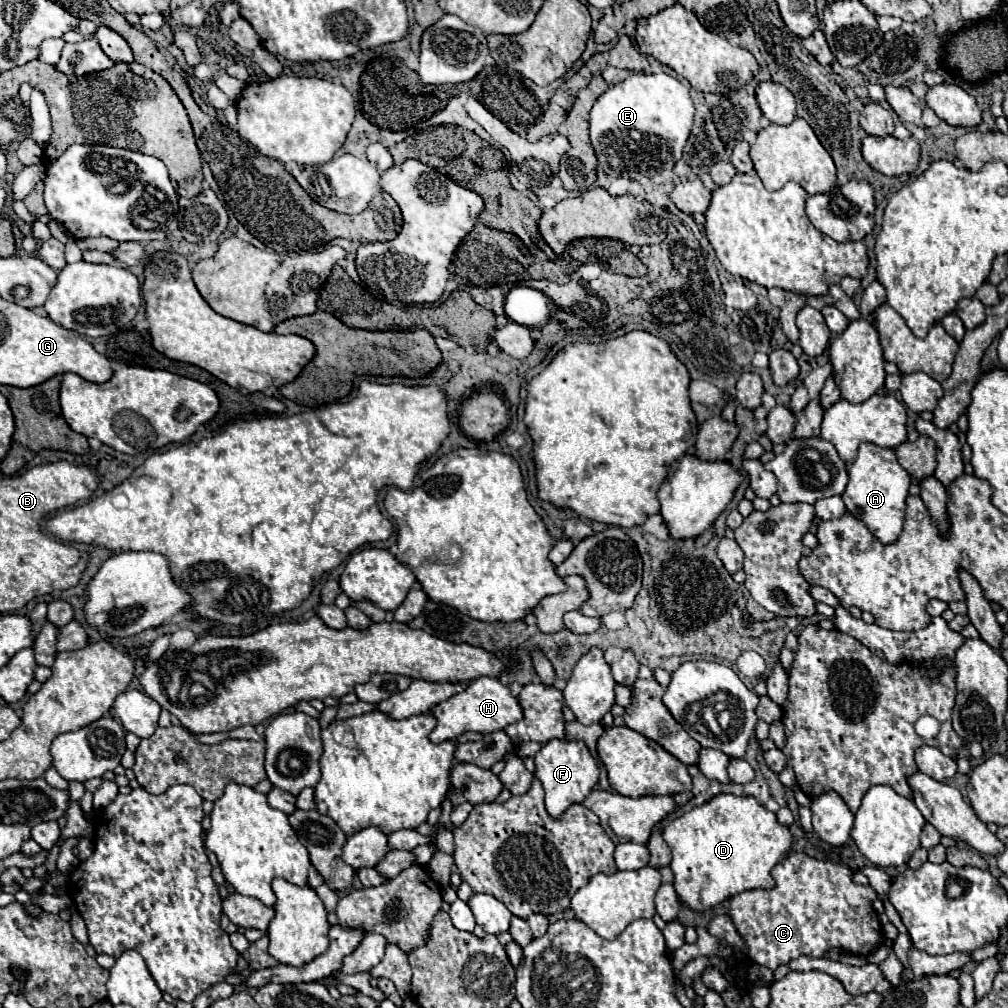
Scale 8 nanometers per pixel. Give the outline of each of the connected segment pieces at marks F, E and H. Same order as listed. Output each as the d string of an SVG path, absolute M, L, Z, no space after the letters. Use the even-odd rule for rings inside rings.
M550 740L542 746L542 750L534 756L536 772L534 776L542 782L546 792L546 810L550 816L560 816L570 804L580 804L590 794L590 790L598 784L600 768L598 762L592 758L588 746L582 740Z
M634 72L630 74L624 82L614 84L608 88L592 106L590 110L590 140L598 158L598 166L608 174L608 176L654 176L660 170L670 170L682 156L682 148L686 144L686 138L692 130L692 116L694 116L694 106L692 98L688 94L688 88L660 72L660 74L644 74L644 72Z
M476 678L474 682L468 684L468 688L444 702L440 702L432 714L436 716L438 724L430 734L432 742L444 742L444 740L456 740L462 732L482 732L490 734L496 730L504 730L506 726L520 722L522 720L522 706L518 698L510 692L508 686L504 686L498 678Z

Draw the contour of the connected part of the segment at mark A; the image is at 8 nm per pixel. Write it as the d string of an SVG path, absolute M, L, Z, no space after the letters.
M864 442L858 448L858 458L848 466L848 486L842 494L846 510L864 520L870 532L884 544L894 542L904 524L906 512L906 496L910 486L910 474L902 470L894 450L886 450L882 446L874 446L872 442Z

